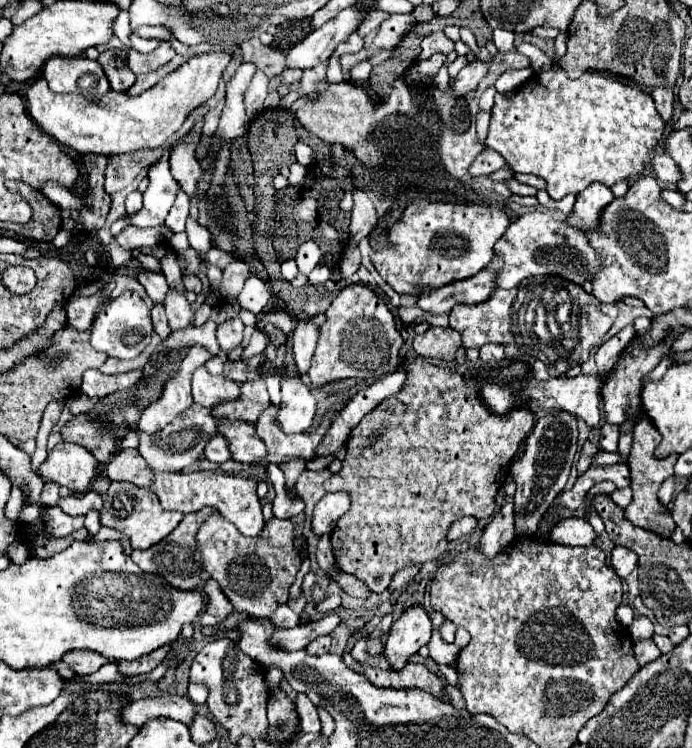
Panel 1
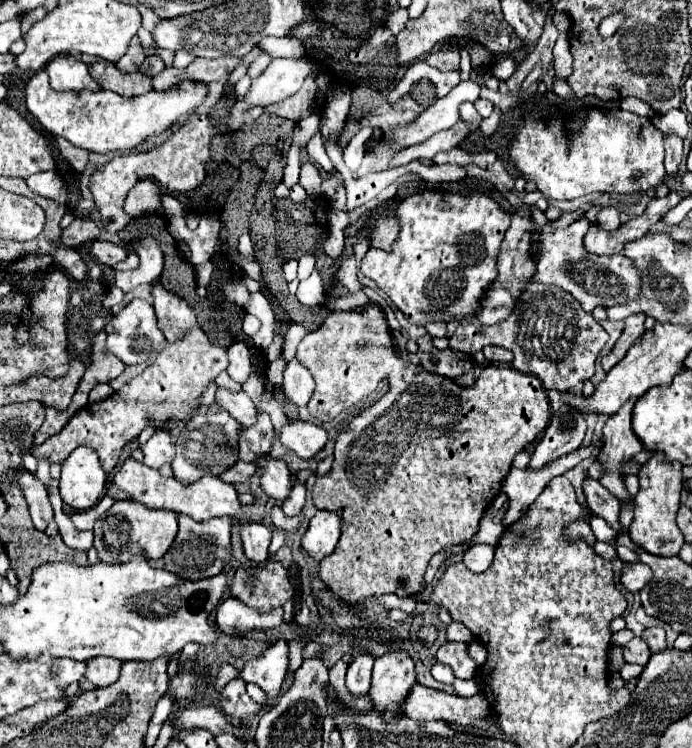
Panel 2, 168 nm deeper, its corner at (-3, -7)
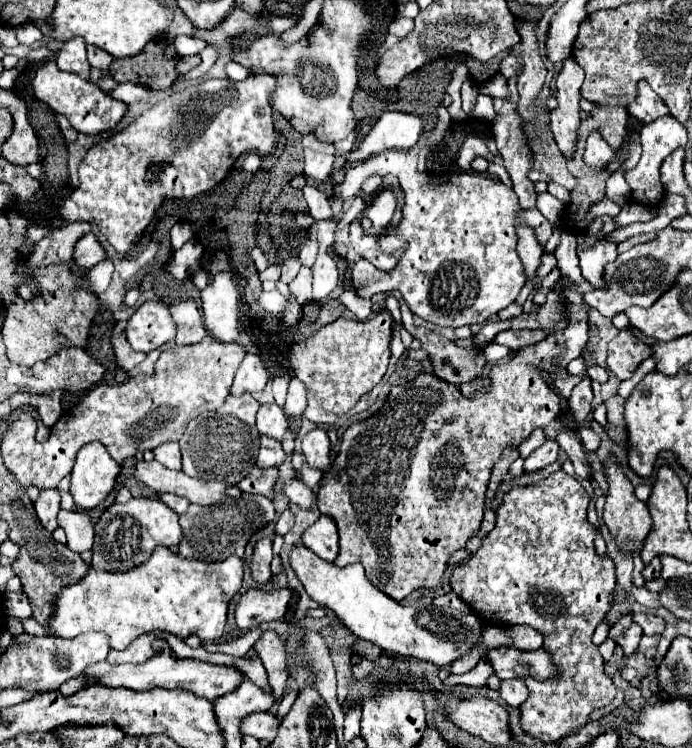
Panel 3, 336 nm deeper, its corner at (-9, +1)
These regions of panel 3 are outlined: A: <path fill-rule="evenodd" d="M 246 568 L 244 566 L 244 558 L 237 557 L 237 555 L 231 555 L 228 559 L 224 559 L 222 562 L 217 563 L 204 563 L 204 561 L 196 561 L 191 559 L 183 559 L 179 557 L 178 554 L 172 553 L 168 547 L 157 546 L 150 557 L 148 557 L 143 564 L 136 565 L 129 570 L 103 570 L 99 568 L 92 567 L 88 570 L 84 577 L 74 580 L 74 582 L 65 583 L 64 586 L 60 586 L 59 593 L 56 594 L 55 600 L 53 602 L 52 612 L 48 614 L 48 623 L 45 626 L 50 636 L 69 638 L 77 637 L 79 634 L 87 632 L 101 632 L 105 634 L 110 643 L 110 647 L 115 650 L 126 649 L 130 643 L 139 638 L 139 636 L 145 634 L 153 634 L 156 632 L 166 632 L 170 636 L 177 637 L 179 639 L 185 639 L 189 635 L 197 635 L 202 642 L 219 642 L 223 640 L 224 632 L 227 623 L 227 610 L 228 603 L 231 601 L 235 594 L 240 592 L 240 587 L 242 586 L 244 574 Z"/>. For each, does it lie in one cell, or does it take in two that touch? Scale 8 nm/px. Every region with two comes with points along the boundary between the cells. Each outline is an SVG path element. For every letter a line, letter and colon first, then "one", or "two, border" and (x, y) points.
A: one

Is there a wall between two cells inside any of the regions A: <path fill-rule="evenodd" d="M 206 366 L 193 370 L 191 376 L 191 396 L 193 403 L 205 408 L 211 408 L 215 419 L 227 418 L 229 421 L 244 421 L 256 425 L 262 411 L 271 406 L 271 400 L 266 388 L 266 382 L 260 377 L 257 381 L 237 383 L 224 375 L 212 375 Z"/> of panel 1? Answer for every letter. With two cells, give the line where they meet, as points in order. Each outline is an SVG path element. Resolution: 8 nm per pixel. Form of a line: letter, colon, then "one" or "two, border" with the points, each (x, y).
A: two, border (239, 383), (237, 397), (232, 400), (217, 402), (211, 407)

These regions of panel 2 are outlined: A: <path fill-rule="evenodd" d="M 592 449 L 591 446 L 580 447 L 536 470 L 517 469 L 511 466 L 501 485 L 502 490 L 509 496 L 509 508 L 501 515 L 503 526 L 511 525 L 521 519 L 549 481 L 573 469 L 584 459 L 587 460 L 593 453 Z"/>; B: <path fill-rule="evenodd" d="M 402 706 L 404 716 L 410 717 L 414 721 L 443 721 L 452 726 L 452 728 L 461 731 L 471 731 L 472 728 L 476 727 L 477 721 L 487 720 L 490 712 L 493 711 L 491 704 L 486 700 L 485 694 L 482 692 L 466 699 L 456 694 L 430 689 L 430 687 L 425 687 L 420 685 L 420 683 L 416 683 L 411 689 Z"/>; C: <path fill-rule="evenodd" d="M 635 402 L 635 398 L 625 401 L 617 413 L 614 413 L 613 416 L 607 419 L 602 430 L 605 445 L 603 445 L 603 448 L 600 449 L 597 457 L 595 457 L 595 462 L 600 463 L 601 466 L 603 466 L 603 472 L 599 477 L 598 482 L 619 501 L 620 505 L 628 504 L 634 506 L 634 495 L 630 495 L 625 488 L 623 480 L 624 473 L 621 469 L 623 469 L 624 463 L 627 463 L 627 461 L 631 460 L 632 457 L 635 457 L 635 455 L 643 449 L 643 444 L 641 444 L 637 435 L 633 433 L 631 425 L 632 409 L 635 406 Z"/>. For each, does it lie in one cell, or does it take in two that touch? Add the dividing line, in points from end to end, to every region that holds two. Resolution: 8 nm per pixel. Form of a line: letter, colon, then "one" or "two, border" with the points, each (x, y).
A: one
B: one
C: one

